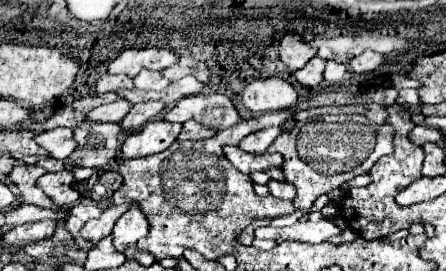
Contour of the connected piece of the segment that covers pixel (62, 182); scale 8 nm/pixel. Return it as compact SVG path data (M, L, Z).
M62 170L62 172L46 172L44 176L38 178L38 186L46 192L46 196L58 204L58 206L66 206L72 208L76 204L76 200L80 198L80 194L72 188L72 174Z

